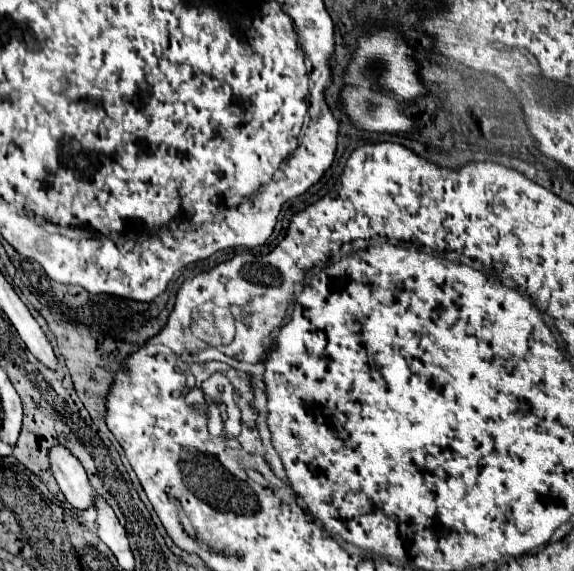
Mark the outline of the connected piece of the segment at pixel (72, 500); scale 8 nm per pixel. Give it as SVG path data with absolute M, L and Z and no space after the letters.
M59 442L49 448L49 464L69 504L73 504L79 510L85 510L94 505L95 490L89 484L81 462L67 450L65 444Z

